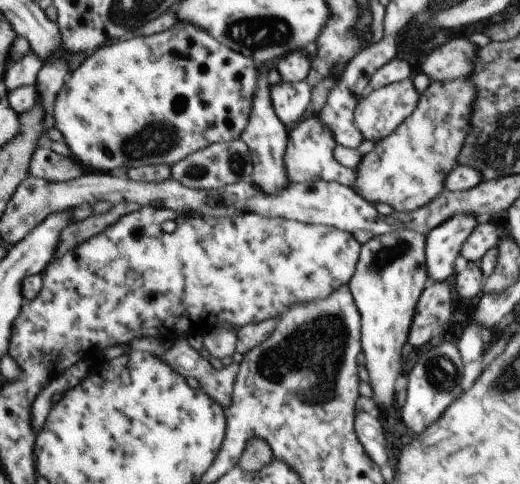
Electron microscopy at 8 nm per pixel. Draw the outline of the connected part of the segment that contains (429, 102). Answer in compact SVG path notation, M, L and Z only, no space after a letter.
M469 78L454 81L431 81L428 89L419 97L418 108L396 129L391 136L375 142L374 149L368 153L355 168L356 181L352 185L355 193L370 205L383 203L396 212L410 213L424 207L444 191L444 181L448 173L458 166L458 153L464 146L466 135L470 132L470 113L476 99L476 87Z

